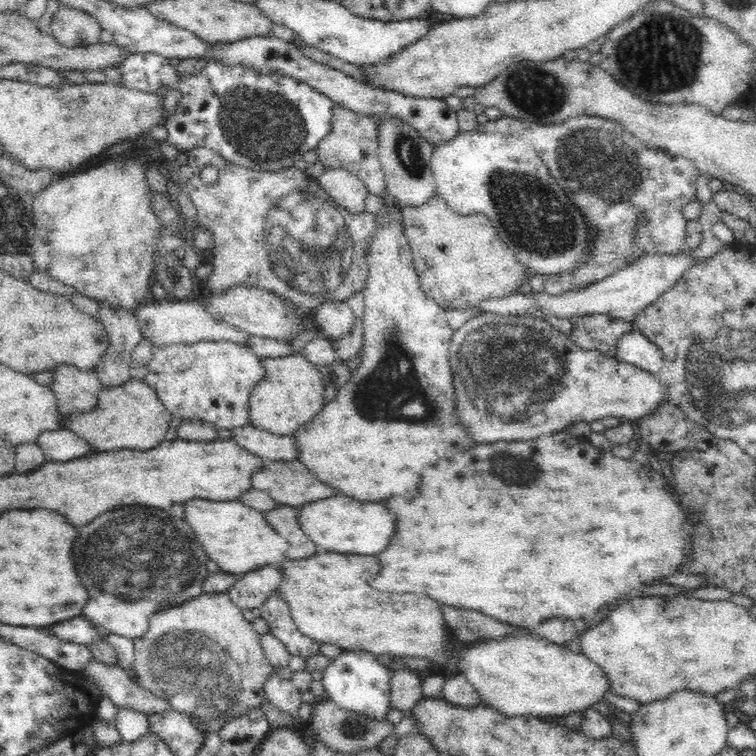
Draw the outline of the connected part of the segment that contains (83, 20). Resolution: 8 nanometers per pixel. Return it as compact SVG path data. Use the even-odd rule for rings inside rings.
M61 6L52 16L48 32L66 47L88 47L97 44L104 29L98 19L85 11Z

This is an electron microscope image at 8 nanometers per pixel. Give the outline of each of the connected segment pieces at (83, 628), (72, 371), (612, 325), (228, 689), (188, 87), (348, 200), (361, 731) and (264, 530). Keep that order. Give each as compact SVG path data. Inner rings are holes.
M78 616L58 624L47 627L47 632L51 632L60 640L73 642L74 644L90 644L92 641L100 641L100 633L98 628L92 627L94 623L88 621L84 616Z
M72 365L55 366L49 387L57 398L61 417L72 417L97 407L98 395L103 384L95 369L80 370Z
M609 314L571 316L569 338L584 350L600 350L602 354L617 356L616 344L622 334L634 328L633 321L614 318Z
M202 593L200 597L191 598L189 601L183 602L180 606L174 606L170 610L164 610L164 612L155 613L149 620L148 630L140 637L133 638L135 646L135 666L137 671L138 683L152 691L158 698L166 698L172 700L178 709L182 712L190 714L192 722L196 724L202 731L217 731L230 722L230 719L238 718L242 713L246 713L250 709L263 707L267 702L265 698L264 685L266 679L273 671L272 665L268 662L268 659L264 657L262 646L260 645L261 635L254 631L252 624L246 622L242 618L242 610L236 606L226 593L214 593L208 595Z
M152 53L129 55L117 66L122 73L122 86L152 94L162 86L170 92L181 92L165 126L168 131L166 144L180 153L208 147L238 166L277 171L293 166L305 152L316 149L332 130L334 102L305 82L278 74L259 77L254 70L223 66L216 60L209 60L198 74L181 76L162 56Z
M328 168L317 182L334 202L352 213L364 212L364 200L369 190L355 174L343 168Z
M328 698L314 700L313 705L309 720L314 738L323 742L330 750L340 754L350 755L376 747L386 736L391 735L391 730L394 728L394 724L390 724L386 720L370 719L366 715L354 713L339 707Z
M193 499L183 505L183 520L193 528L204 553L216 562L220 571L243 575L268 565L278 565L286 558L288 541L266 522L266 516L262 512L239 501Z

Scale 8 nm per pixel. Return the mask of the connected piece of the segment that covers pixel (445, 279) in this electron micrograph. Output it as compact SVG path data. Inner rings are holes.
M438 194L419 207L402 209L402 232L410 245L414 270L422 292L443 309L466 310L488 298L504 298L518 292L526 280L526 266L498 236L483 214L456 214Z

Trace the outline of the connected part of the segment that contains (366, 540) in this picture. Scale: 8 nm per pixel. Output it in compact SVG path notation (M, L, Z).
M338 495L320 502L312 502L297 510L298 519L306 536L318 548L318 552L372 556L386 548L388 538L394 534L396 516L388 514L382 504L359 502L354 498Z

